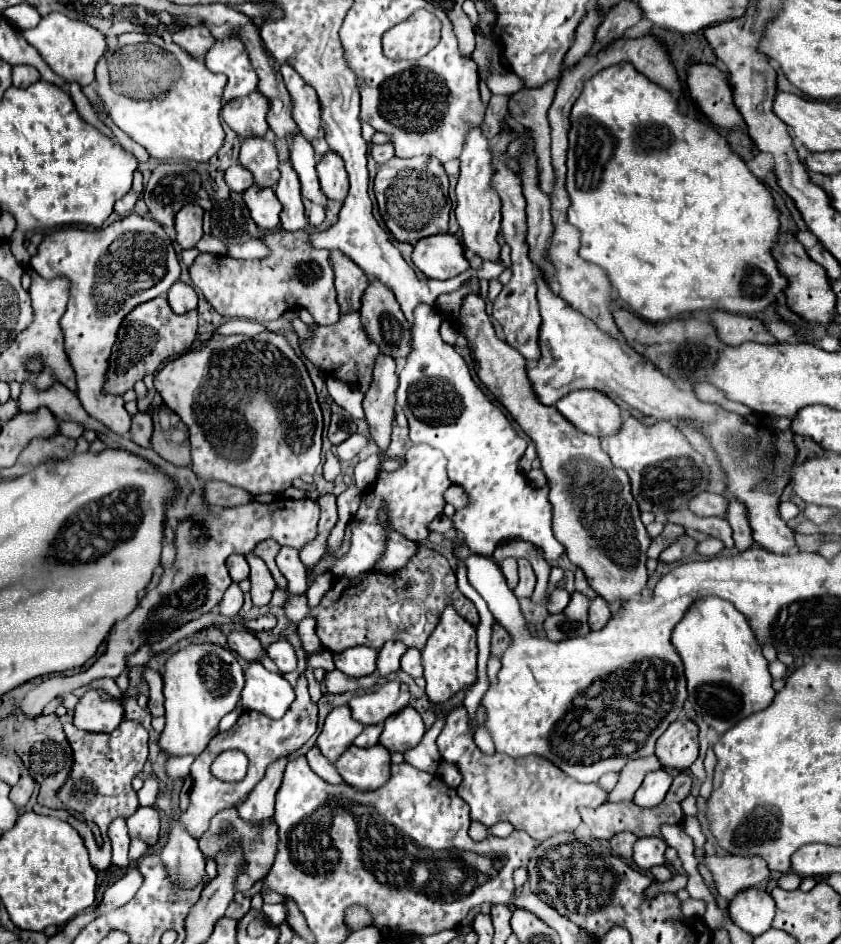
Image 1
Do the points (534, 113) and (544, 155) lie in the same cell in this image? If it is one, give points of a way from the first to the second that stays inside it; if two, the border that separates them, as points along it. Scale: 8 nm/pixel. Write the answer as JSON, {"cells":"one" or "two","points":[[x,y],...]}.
{"cells":"one","points":[[542,134]]}

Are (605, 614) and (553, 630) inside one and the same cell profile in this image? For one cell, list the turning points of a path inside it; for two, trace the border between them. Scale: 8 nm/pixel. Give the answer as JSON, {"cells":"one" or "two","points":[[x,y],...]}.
{"cells":"two","points":[[592,599],[588,612],[588,624],[592,630]]}

